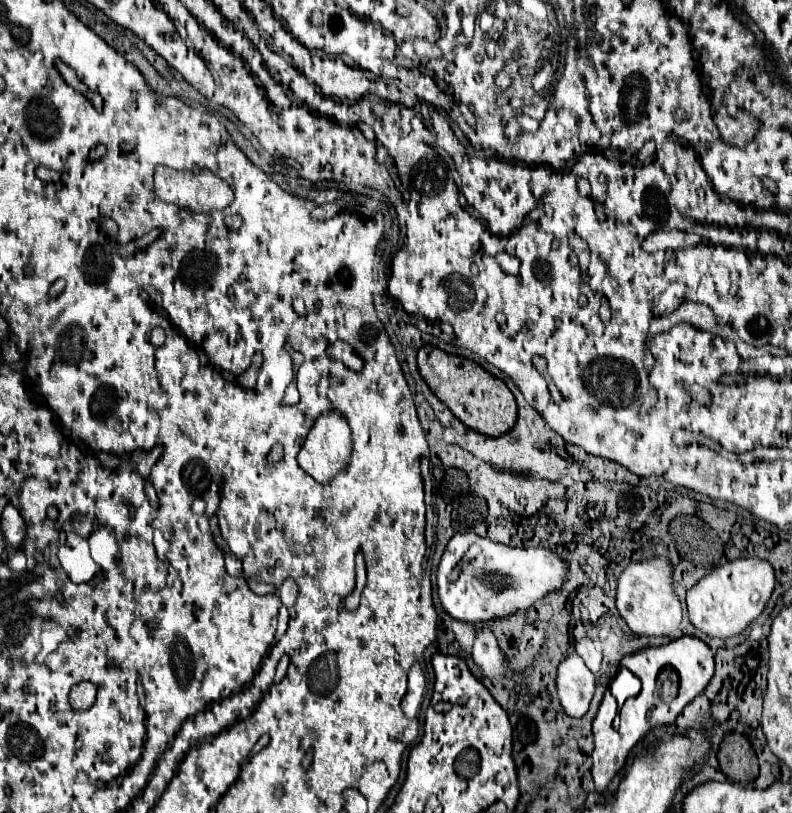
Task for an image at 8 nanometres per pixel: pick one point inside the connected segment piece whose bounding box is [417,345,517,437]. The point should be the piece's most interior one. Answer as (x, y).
(482, 402)

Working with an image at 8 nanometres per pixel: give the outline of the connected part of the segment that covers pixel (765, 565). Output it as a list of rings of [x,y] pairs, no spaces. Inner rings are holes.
[[[745,557],[717,565],[687,591],[687,611],[691,623],[711,637],[731,637],[757,619],[775,587],[775,571],[769,561]]]

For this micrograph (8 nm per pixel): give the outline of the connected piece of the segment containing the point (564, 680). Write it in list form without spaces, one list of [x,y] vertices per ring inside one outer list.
[[[577,653],[567,655],[557,667],[555,683],[563,711],[569,717],[581,719],[595,693],[595,675],[587,669],[585,661]]]

